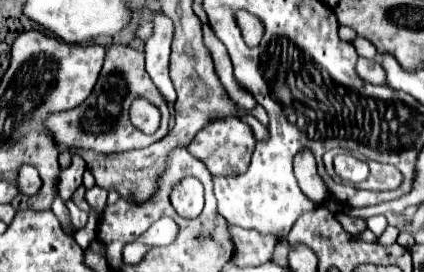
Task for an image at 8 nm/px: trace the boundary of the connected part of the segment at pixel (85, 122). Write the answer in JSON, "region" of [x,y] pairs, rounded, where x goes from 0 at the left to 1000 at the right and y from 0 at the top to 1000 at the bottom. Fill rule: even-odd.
{"region":[[[262,165],[252,180],[248,239],[238,254],[233,298],[215,349],[177,401],[149,408],[149,415],[120,415],[111,423],[106,474],[120,489],[130,533],[167,533],[167,540],[196,540],[219,548],[233,563],[271,563],[271,555],[304,555],[304,548],[333,548],[347,540],[380,504],[394,496],[394,452],[399,452],[399,393],[384,349],[361,313],[356,283],[342,261],[342,195],[295,173],[295,165]],[[314,357],[342,357],[351,364],[375,408],[384,415],[380,467],[361,496],[337,496],[304,452],[304,386]]]}

